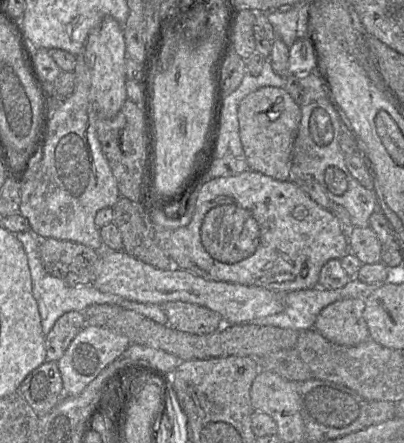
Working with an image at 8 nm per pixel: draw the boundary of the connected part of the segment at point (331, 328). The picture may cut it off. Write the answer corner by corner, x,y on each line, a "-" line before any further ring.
341,299
324,309
316,317
313,329
328,341
343,346
354,346
370,338
363,318
365,301

